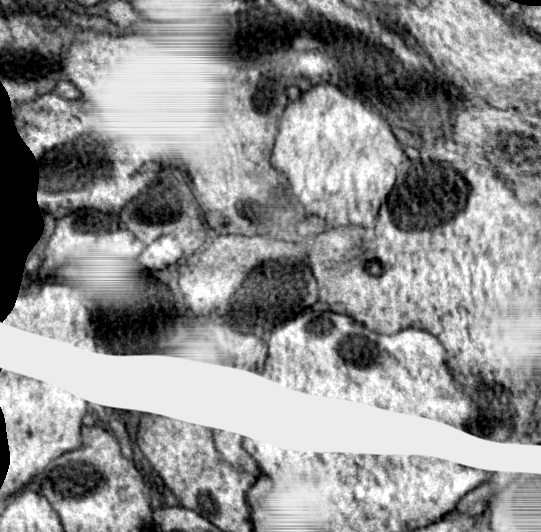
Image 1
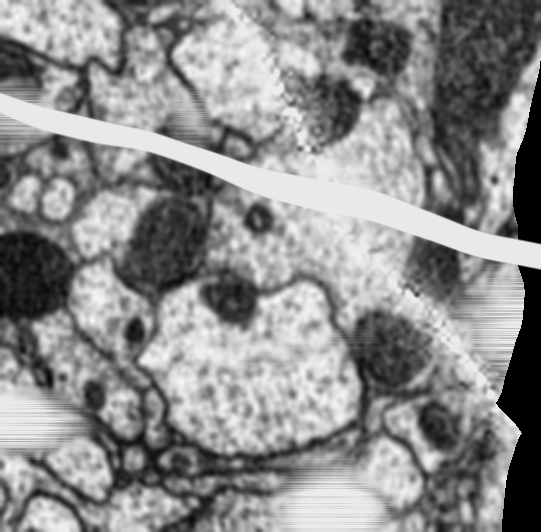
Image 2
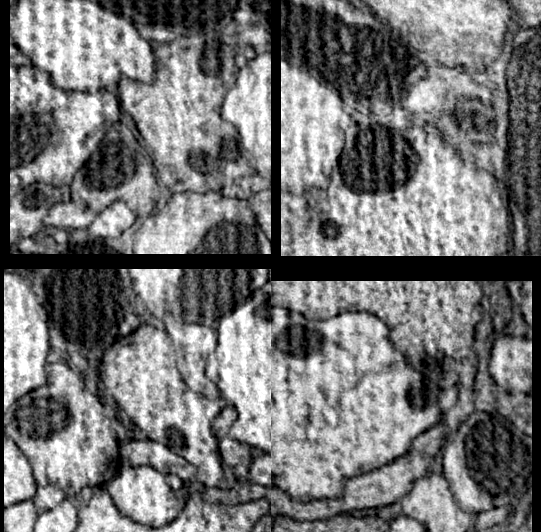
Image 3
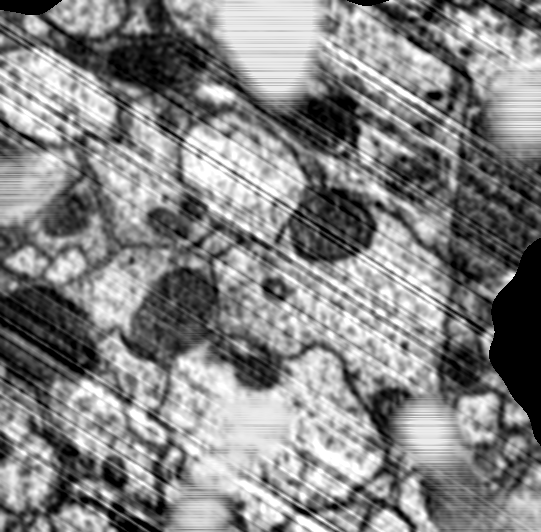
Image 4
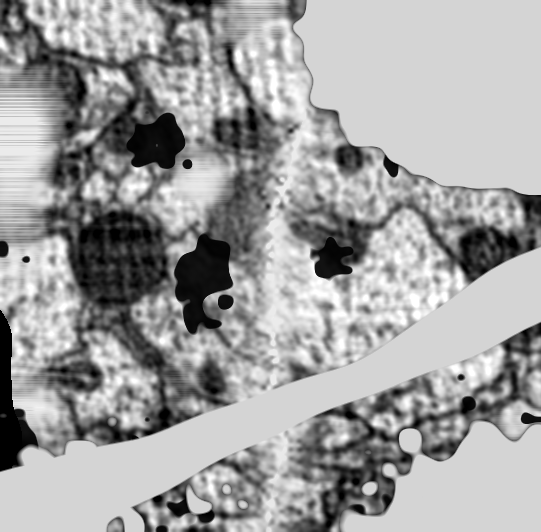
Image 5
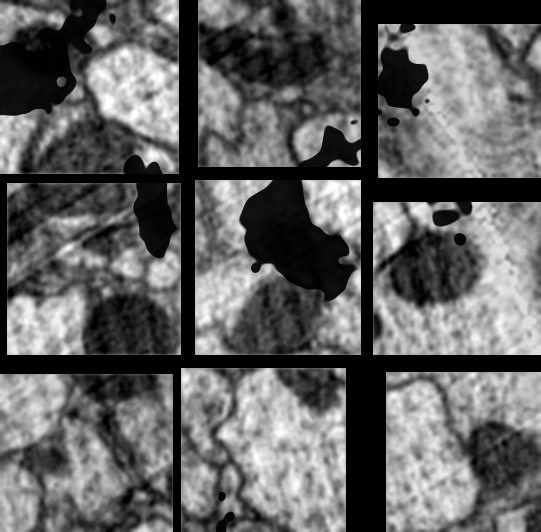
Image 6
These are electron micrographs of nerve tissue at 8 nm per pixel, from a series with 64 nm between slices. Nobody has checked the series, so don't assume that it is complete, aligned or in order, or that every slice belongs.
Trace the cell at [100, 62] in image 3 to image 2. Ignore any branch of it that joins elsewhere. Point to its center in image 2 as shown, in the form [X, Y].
[54, 17]

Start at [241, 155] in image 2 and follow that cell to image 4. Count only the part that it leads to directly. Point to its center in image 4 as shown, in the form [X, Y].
[218, 242]

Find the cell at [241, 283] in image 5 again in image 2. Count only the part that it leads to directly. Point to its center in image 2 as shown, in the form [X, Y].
[117, 320]

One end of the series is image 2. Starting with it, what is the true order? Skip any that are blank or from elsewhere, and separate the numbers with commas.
2, 6, 5, 4, 1, 3

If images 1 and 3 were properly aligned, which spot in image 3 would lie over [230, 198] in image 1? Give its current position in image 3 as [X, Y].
[183, 152]

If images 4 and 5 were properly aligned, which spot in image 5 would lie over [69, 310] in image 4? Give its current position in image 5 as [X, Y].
[142, 227]

